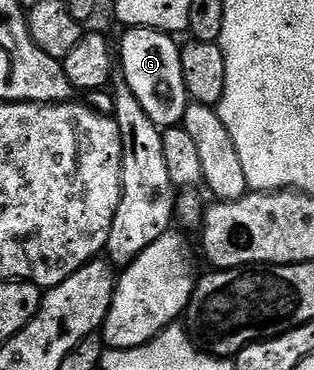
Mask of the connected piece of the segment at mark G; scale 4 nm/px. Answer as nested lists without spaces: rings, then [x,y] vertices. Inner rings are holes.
[[[131,28],[124,33],[126,36],[119,44],[119,68],[123,71],[123,79],[131,86],[131,94],[139,98],[139,106],[147,110],[147,118],[155,122],[158,128],[178,127],[185,119],[185,112],[191,103],[187,94],[187,86],[183,82],[183,62],[181,61],[181,44],[170,33],[157,32],[154,28]]]

